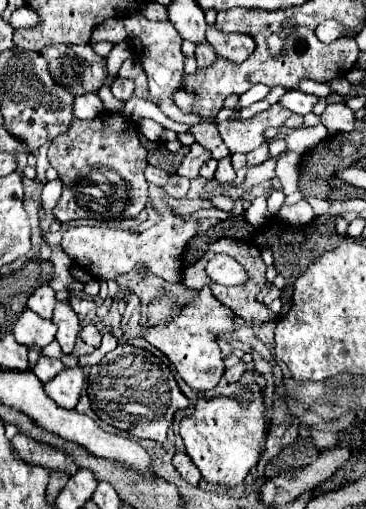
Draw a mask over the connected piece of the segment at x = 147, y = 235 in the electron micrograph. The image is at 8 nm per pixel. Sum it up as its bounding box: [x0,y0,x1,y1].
[61,200,197,282]

